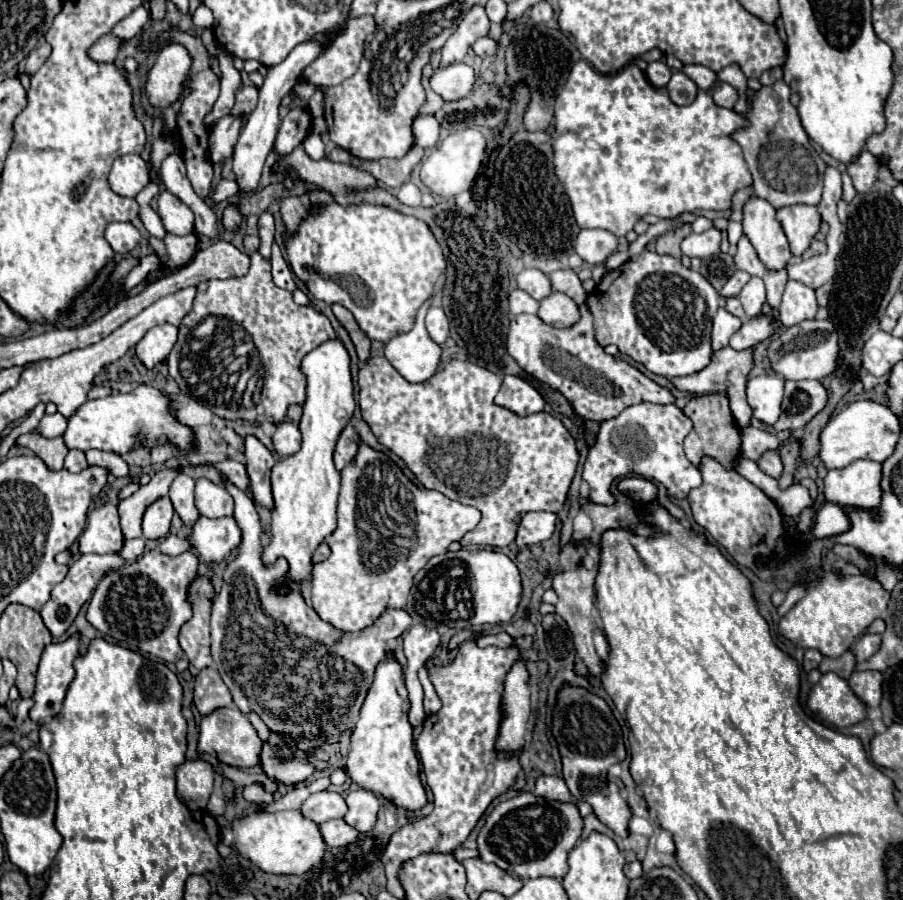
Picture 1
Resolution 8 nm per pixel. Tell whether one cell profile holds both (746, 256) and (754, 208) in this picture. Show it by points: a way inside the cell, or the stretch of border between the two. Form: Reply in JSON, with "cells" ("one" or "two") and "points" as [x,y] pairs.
{"cells":"two","points":[[744,235],[749,238],[750,243],[755,247],[766,269]]}

